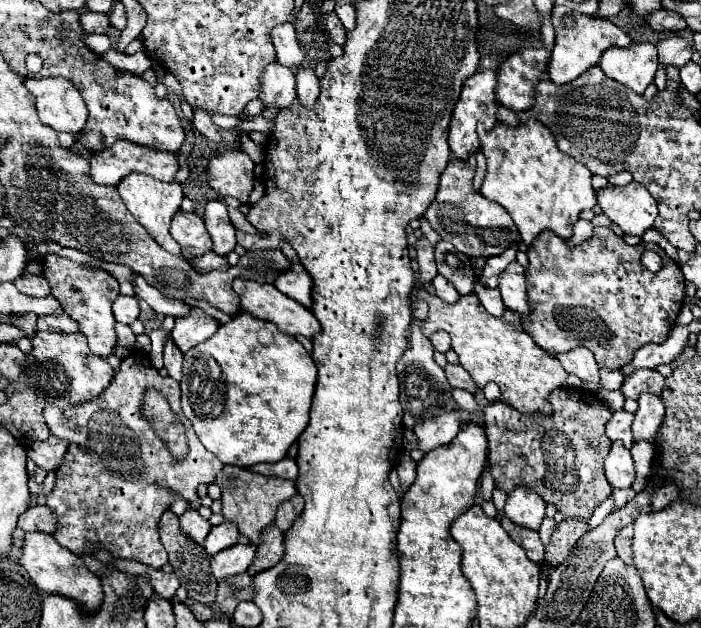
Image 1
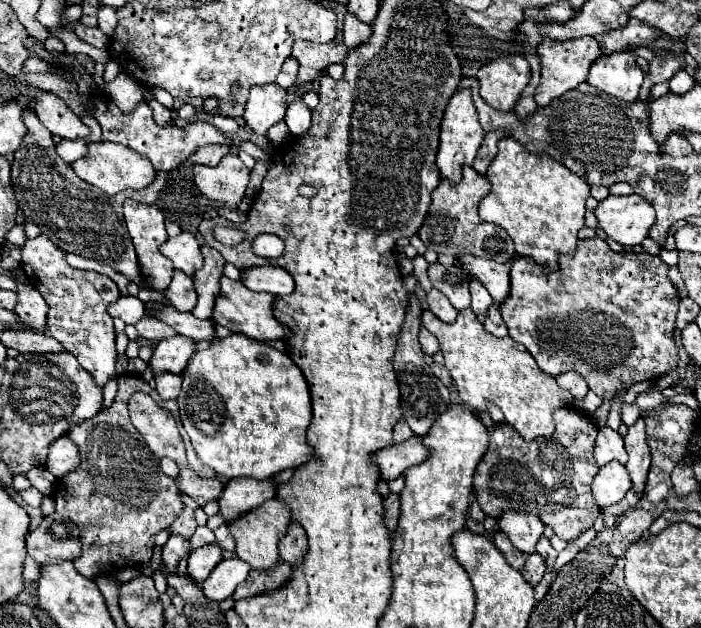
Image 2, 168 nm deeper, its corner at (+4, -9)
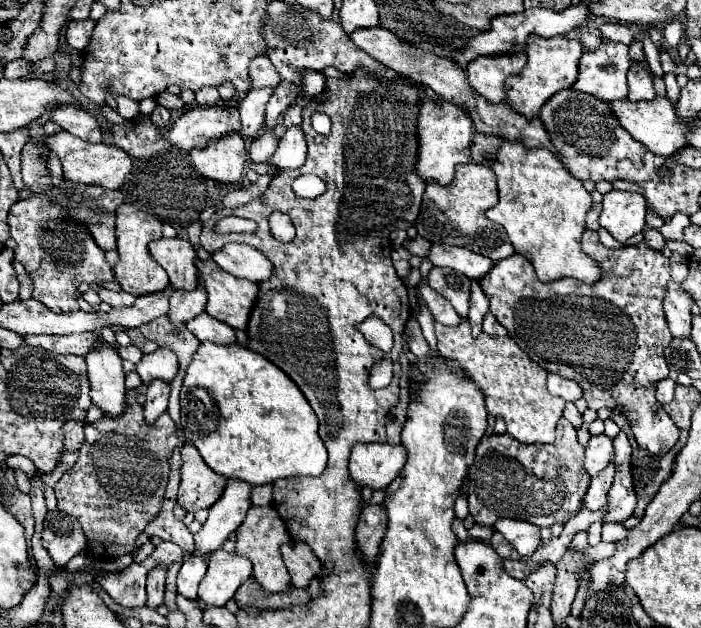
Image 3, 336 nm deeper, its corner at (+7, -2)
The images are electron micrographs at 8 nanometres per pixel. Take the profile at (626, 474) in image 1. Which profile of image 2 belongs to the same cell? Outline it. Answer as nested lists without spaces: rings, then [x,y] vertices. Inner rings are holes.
[[[608,463],[604,467],[600,467],[596,479],[592,481],[592,495],[598,503],[598,507],[608,507],[614,503],[620,503],[626,495],[626,491],[630,489],[630,479],[628,479],[628,471],[622,463]]]

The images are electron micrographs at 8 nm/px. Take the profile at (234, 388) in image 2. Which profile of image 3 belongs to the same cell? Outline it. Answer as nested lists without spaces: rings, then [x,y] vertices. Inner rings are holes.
[[[213,342],[199,344],[199,348],[193,356],[193,362],[187,368],[183,388],[181,388],[181,426],[183,426],[187,440],[199,450],[199,454],[207,462],[207,466],[225,478],[241,478],[241,480],[257,486],[257,484],[267,484],[267,482],[275,482],[279,478],[289,478],[289,476],[319,476],[327,468],[327,448],[323,446],[323,442],[317,434],[319,420],[317,420],[315,412],[311,410],[309,402],[305,400],[305,396],[301,396],[301,390],[297,388],[297,384],[293,384],[293,380],[289,380],[285,376],[285,372],[275,368],[273,362],[265,360],[265,356],[261,356],[259,352],[249,352],[249,348],[245,348],[241,344],[229,344],[229,346],[213,344]]]

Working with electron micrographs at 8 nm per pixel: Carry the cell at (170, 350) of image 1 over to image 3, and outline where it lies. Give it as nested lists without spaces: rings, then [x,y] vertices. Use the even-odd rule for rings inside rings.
[[[153,380],[147,386],[147,400],[145,400],[145,422],[153,424],[155,418],[159,414],[163,414],[167,410],[167,402],[169,402],[169,384],[165,384],[165,380]]]

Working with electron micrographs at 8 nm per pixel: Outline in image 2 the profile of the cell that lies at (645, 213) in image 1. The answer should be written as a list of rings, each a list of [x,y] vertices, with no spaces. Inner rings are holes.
[[[608,195],[596,207],[598,227],[624,247],[640,245],[654,225],[654,209],[640,195]]]

